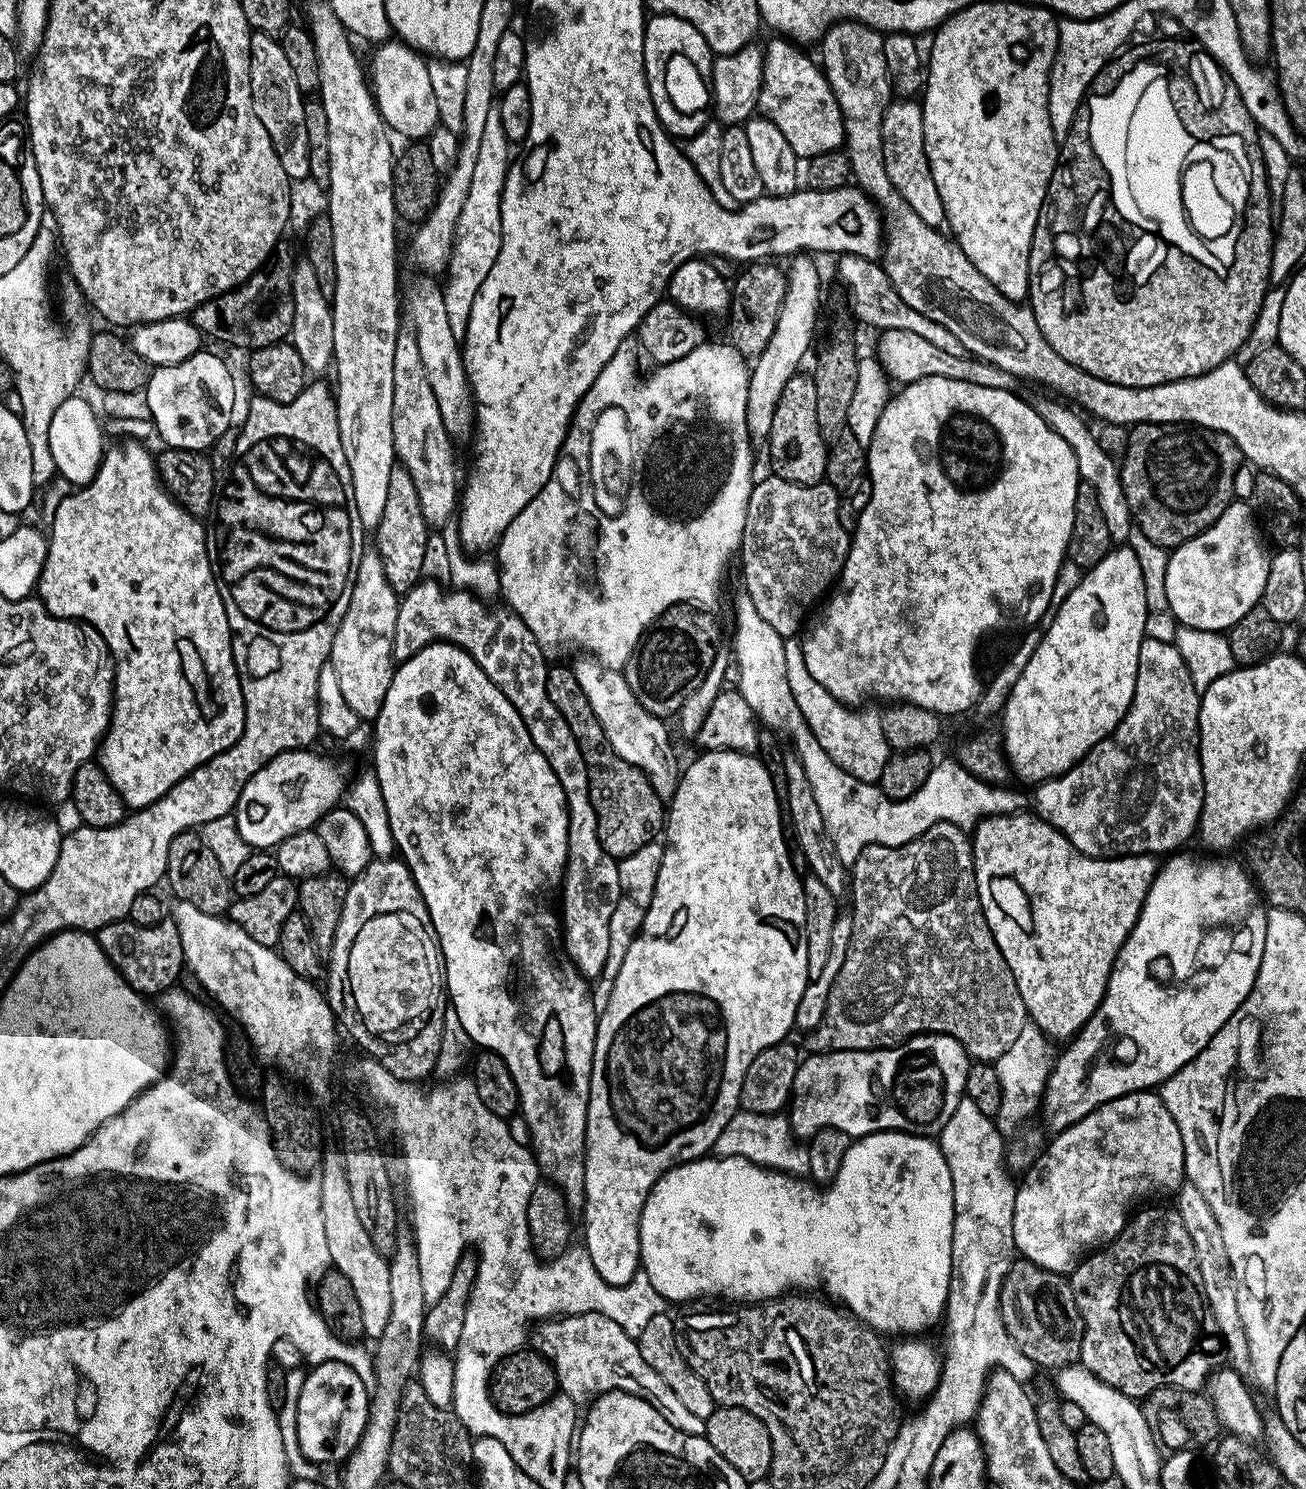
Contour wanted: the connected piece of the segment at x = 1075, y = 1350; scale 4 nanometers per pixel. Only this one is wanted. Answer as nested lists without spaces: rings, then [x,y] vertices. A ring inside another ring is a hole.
[[[1023,1258],[1017,1259],[1010,1266],[1000,1291],[1000,1317],[1018,1350],[1032,1360],[1033,1365],[1051,1370],[1066,1368],[1080,1359],[1080,1347],[1084,1337],[1084,1320],[1078,1310],[1069,1277],[1059,1272],[1051,1272],[1034,1262]]]

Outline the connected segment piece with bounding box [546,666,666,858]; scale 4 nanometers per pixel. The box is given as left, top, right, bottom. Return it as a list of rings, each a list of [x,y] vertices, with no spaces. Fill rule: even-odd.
[[[549,667],[546,690],[550,694],[550,702],[554,702],[554,706],[558,706],[558,710],[562,714],[562,718],[566,718],[566,726],[570,726],[570,734],[574,734],[574,742],[578,742],[578,750],[582,750],[582,758],[586,762],[588,771],[590,798],[594,806],[594,814],[598,818],[598,838],[602,842],[606,854],[617,858],[629,856],[642,845],[653,843],[659,837],[656,835],[659,834],[660,827],[663,829],[666,824],[665,801],[660,800],[658,794],[654,794],[654,786],[650,786],[650,782],[642,770],[638,770],[633,764],[618,758],[618,754],[614,754],[598,718],[594,718],[594,710],[590,710],[590,702],[586,700],[586,694],[582,690],[582,686],[578,684],[578,678],[573,674],[571,667]]]

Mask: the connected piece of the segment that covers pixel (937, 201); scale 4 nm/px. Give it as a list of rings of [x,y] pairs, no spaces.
[[[912,98],[893,99],[882,118],[882,138],[886,174],[890,174],[890,182],[894,182],[898,194],[906,198],[914,214],[918,214],[918,218],[922,218],[926,226],[937,230],[943,229],[946,224],[944,203],[938,195],[938,186],[934,186],[934,174],[930,174],[930,162],[926,158],[923,107]]]

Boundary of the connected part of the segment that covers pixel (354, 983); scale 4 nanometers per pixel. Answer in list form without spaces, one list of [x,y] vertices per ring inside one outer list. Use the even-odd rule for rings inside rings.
[[[373,858],[364,870],[357,874],[348,885],[346,902],[342,902],[342,920],[340,929],[336,932],[336,943],[331,953],[332,961],[326,964],[326,995],[328,1004],[332,1007],[337,1021],[348,1027],[348,1032],[369,1052],[371,1059],[381,1064],[390,1074],[405,1082],[423,1081],[423,1076],[432,1076],[436,1071],[436,1059],[439,1054],[440,1039],[444,1030],[444,1011],[446,1009],[446,981],[444,979],[444,958],[440,954],[440,944],[436,941],[436,931],[430,922],[430,914],[426,910],[426,902],[418,890],[412,877],[412,871],[400,858],[377,859]],[[348,968],[348,980],[340,976],[340,972]]]

